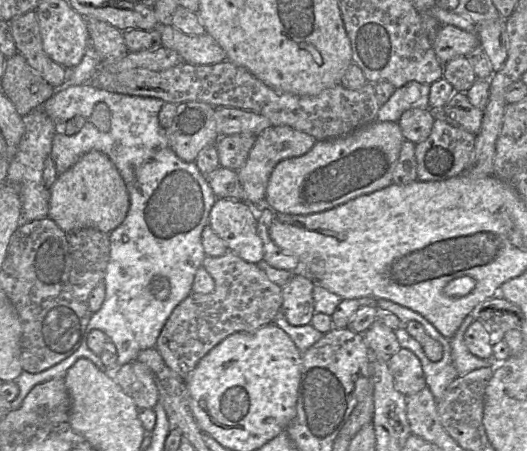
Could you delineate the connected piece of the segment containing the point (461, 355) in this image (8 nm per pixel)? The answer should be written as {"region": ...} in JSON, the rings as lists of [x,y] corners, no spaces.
{"region":[[[474,313],[465,317],[457,332],[450,339],[453,364],[458,372],[458,376],[465,375],[475,369],[496,366],[493,357],[481,359],[473,355],[465,345],[464,334],[469,325],[476,320]]]}

